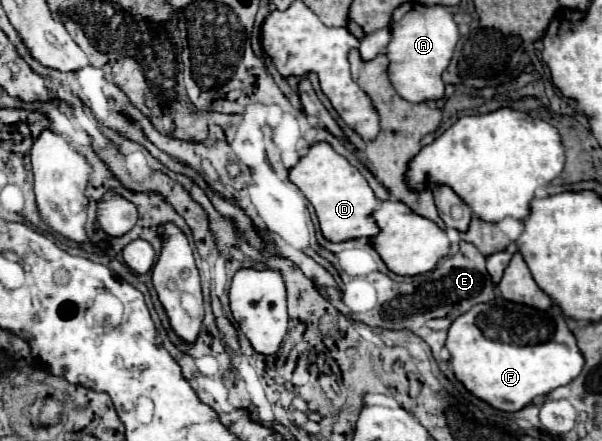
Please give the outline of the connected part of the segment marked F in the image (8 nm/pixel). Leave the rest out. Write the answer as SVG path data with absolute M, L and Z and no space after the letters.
M502 297L488 303L474 305L464 315L456 317L448 329L446 349L450 353L450 367L456 379L480 401L500 411L520 411L532 399L550 393L560 385L568 385L582 371L584 357L578 351L576 339L566 325L566 317L558 307L550 311L538 311L526 305L510 303Z

